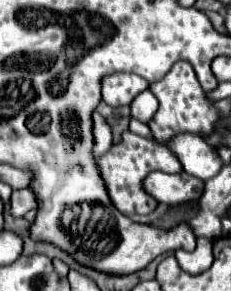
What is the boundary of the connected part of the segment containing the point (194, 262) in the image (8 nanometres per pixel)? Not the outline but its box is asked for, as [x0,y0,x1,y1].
[176,237,214,274]

